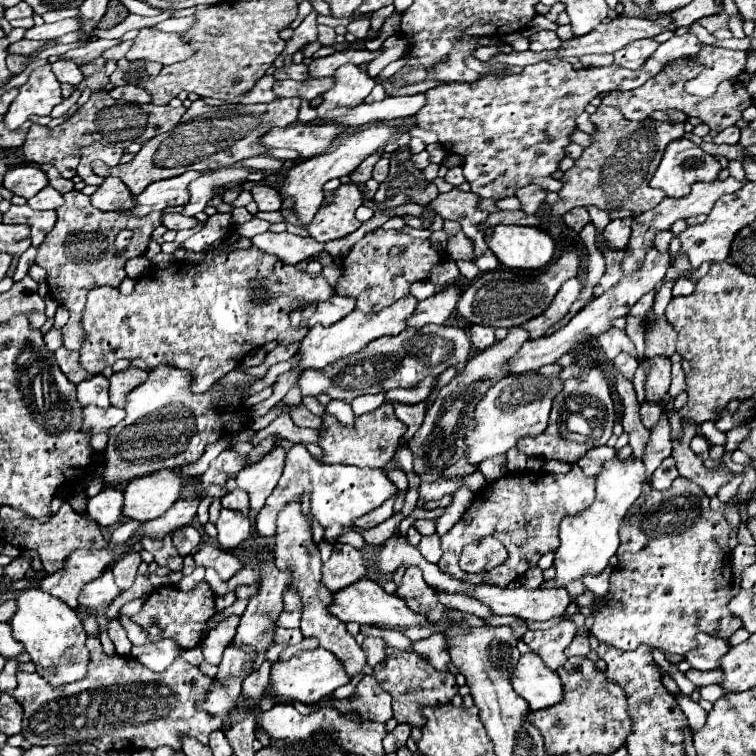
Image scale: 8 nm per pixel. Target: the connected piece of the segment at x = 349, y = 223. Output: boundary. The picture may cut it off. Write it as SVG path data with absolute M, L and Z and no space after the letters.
M342 184L332 192L324 192L324 200L328 204L318 210L308 226L302 226L314 240L336 240L358 228L354 212L362 204L362 196L354 184Z

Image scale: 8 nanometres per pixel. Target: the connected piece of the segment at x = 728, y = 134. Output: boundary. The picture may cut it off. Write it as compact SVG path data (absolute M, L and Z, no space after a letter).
M730 126L728 130L722 130L722 132L714 138L714 142L716 142L716 144L736 144L738 138L740 138L740 130L738 130L736 126Z

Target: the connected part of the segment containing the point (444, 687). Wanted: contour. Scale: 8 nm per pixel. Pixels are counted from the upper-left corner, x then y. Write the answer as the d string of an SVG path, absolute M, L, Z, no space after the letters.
M388 648L388 658L384 664L378 664L374 668L378 684L390 692L392 696L392 708L394 708L394 718L400 722L406 722L410 726L422 728L424 726L424 714L422 708L440 708L448 704L454 694L458 692L456 678L450 672L438 672L430 662L422 656L418 656L414 650L396 650Z

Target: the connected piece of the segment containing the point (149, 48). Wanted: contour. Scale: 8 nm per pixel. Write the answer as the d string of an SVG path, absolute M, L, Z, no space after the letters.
M142 28L134 44L126 52L126 60L146 60L170 66L192 56L192 48L182 40L180 34L164 34L150 28Z

